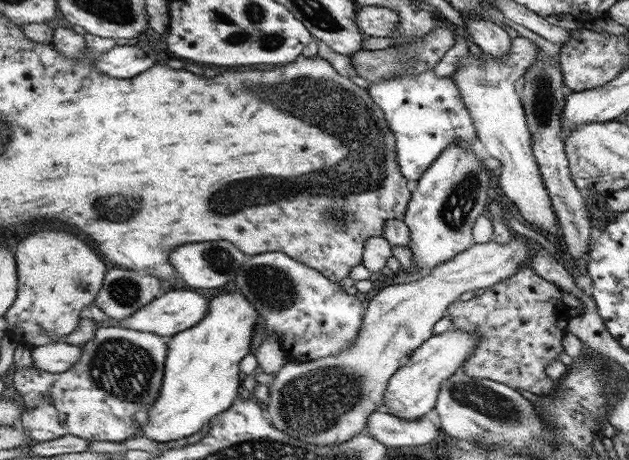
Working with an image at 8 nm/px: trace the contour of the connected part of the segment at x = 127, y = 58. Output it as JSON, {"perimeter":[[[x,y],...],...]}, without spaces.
{"perimeter":[[[117,45],[108,53],[97,54],[94,66],[113,78],[133,78],[155,66],[155,60],[137,45]]]}

